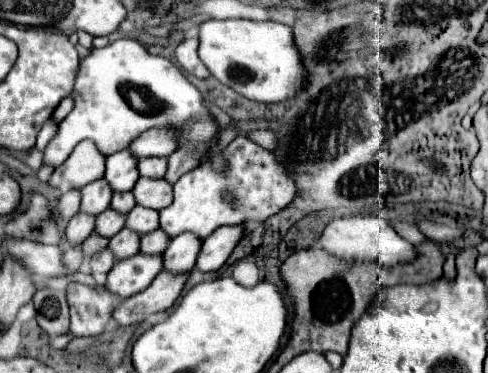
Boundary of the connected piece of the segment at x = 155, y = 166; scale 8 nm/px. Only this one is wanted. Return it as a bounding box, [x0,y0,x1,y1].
[137,158,165,178]

